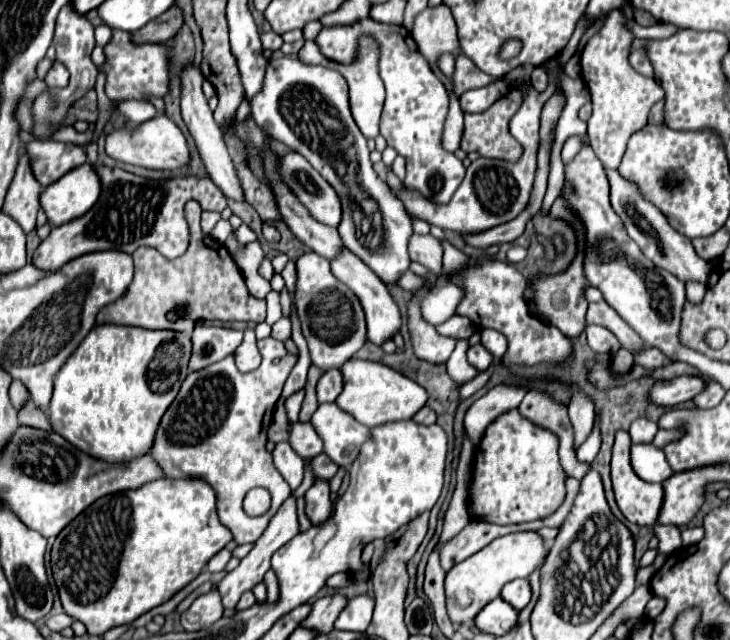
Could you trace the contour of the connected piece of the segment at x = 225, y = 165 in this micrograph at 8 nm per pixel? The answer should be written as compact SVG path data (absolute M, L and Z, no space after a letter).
M190 66L184 74L182 74L182 118L190 130L190 134L194 136L196 144L198 144L198 150L200 150L200 156L202 156L202 162L206 166L206 170L210 172L212 176L212 182L230 198L234 200L244 200L242 198L242 190L240 190L240 184L238 184L238 176L236 176L236 170L234 170L234 164L228 156L228 150L224 146L224 140L222 140L222 134L220 134L220 128L216 128L216 122L212 118L212 110L208 106L208 100L204 98L204 92L202 92L202 72L194 66Z

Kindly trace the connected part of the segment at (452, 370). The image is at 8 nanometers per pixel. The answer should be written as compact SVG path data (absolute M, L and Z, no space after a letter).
M458 340L450 360L446 362L446 370L448 370L448 376L452 376L452 380L458 384L466 384L470 382L472 378L476 378L480 372L466 360L466 351L469 348L469 340Z

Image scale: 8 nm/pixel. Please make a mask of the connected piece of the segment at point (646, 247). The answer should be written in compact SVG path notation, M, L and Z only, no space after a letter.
M606 169L606 175L610 184L610 202L614 212L622 218L626 230L628 230L628 236L640 246L640 250L658 266L658 268L664 268L668 270L670 274L674 274L678 280L682 280L684 284L686 282L698 282L698 284L704 284L708 286L708 278L710 278L710 272L712 272L712 264L702 260L690 238L682 236L680 232L676 232L668 220L662 216L662 212L654 206L654 204L648 204L648 200L642 200L642 196L636 192L636 186L628 184L628 180L624 180L618 170Z

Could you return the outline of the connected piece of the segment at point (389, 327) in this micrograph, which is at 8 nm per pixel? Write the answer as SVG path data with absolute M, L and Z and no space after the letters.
M344 250L336 260L332 260L332 272L334 276L346 284L354 294L356 298L360 300L362 308L364 308L364 314L366 314L366 324L368 324L368 340L374 342L374 344L382 344L386 338L392 338L398 330L400 330L400 324L402 324L402 316L400 316L400 310L396 306L396 302L392 300L386 284L358 258L354 256L352 252Z

